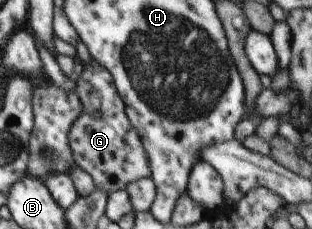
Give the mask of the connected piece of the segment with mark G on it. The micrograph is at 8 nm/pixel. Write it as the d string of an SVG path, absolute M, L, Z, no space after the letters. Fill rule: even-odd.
M92 58L88 64L84 64L75 92L83 101L85 111L71 130L71 148L78 167L92 176L97 189L109 194L126 189L128 185L143 178L150 178L153 171L149 155L138 130L126 115L124 100L113 82L111 73L99 61ZM93 111L100 111L98 119L92 116Z

